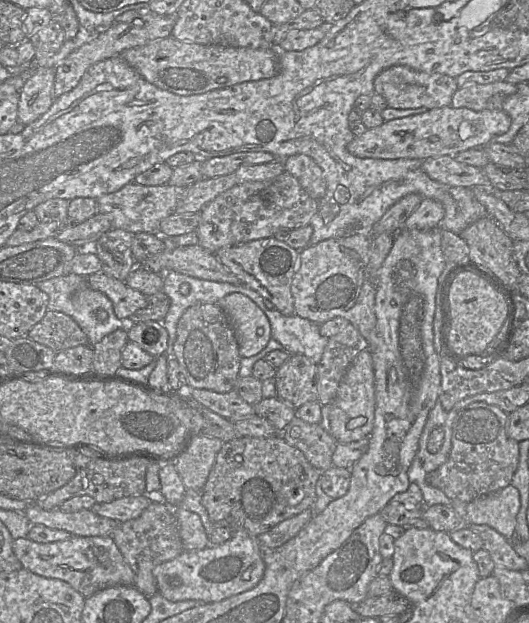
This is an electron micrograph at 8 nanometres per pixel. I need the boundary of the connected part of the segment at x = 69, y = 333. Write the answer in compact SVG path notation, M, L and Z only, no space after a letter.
M47 311L44 317L29 331L27 337L55 352L89 345L88 337L73 318L63 312Z

